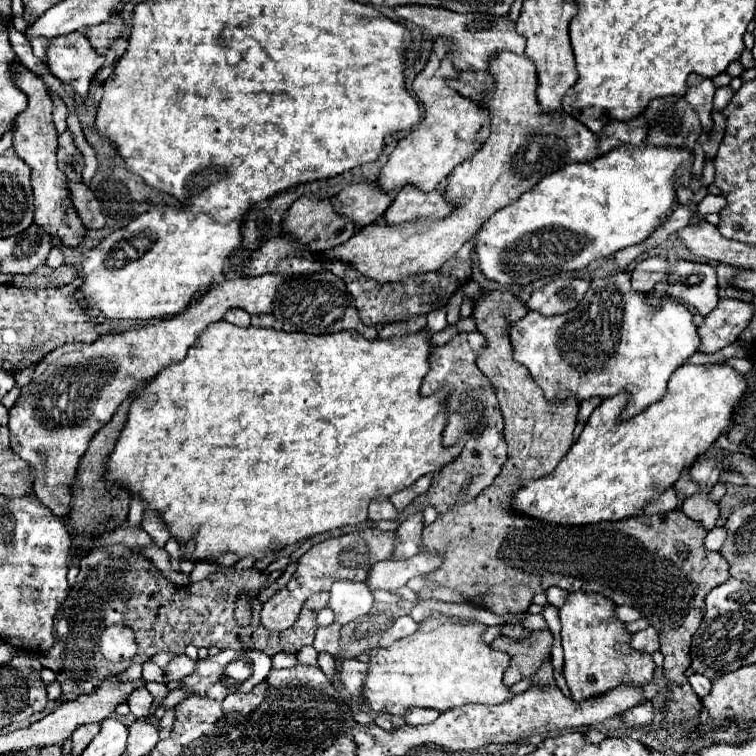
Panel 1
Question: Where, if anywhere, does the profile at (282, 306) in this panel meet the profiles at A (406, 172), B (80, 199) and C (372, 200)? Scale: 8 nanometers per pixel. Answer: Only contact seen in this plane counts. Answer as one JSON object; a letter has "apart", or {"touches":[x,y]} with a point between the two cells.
{"A":"apart","B":"apart","C":"apart"}

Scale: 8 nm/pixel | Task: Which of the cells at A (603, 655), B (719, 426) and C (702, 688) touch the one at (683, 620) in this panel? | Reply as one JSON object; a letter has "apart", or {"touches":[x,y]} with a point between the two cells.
{"A":{"touches":[596,592]},"B":{"touches":[553,522]},"C":{"touches":[692,688]}}

